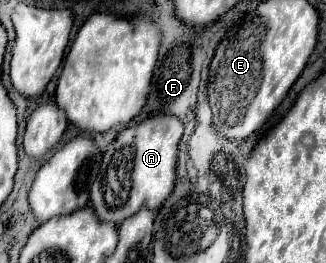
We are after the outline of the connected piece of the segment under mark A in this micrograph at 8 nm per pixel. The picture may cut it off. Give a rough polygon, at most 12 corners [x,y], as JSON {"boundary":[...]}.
{"boundary":[[155,114],[117,134],[91,206],[101,222],[161,208],[183,122]]}

